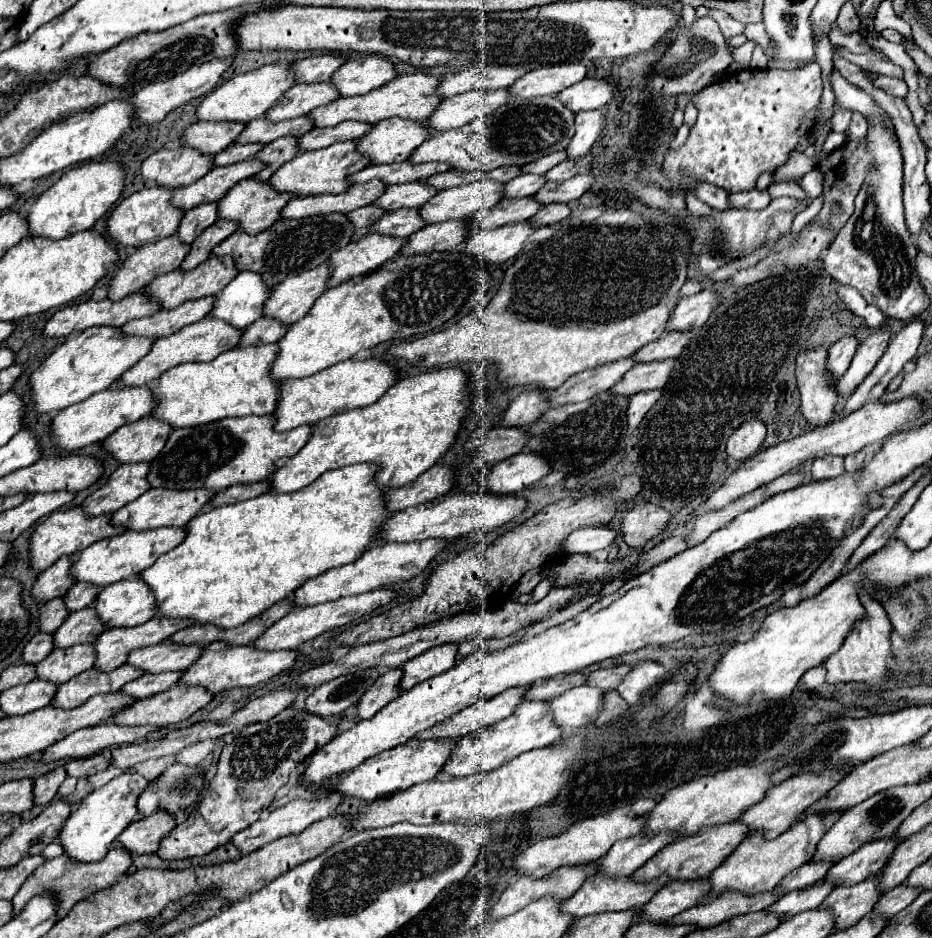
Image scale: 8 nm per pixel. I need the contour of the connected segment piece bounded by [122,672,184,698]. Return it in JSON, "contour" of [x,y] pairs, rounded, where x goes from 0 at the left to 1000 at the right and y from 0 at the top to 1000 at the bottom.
{"contour":[[[176,716],[176,719],[163,719],[163,721],[152,721],[150,725],[144,725],[139,731],[133,731],[131,738],[135,738],[137,742],[146,742],[146,744],[157,744],[157,742],[165,742],[174,736],[185,733],[197,716]]]}

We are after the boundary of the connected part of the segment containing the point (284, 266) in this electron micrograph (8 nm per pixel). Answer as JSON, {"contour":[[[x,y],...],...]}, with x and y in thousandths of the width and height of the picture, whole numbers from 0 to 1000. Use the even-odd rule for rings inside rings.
{"contour":[[[348,228],[348,230],[333,230],[333,232],[322,232],[322,235],[298,235],[292,239],[292,243],[268,252],[264,247],[251,247],[245,252],[240,258],[236,258],[230,264],[232,273],[251,273],[253,284],[258,288],[270,288],[279,290],[283,294],[283,301],[294,307],[309,294],[322,292],[330,286],[339,286],[339,281],[345,281],[354,275],[356,269],[369,264],[371,260],[378,258],[380,249],[380,239],[373,235],[371,228]]]}

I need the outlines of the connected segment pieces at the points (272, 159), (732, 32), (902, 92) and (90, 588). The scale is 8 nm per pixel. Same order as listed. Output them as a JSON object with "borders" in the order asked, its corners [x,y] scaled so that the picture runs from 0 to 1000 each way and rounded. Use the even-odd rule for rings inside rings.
{"borders":[[[[303,145],[298,149],[294,149],[292,154],[285,154],[283,160],[279,160],[275,164],[277,171],[285,173],[285,179],[275,186],[277,192],[283,192],[288,194],[290,188],[307,173],[311,173],[318,164],[322,164],[322,158],[320,158],[320,147],[318,145]]],[[[764,11],[762,17],[773,26],[773,32],[779,41],[785,41],[785,38],[792,38],[792,36],[798,36],[798,26],[788,21],[785,17],[781,17],[779,13],[775,11]]],[[[942,81],[940,87],[938,87],[942,94],[946,94],[948,98],[957,100],[957,102],[966,102],[966,104],[972,104],[974,102],[974,92],[970,85],[966,83],[955,83],[955,81]]],[[[92,620],[79,623],[79,627],[75,627],[75,631],[71,633],[73,650],[79,652],[79,650],[86,650],[86,648],[97,646],[99,640],[103,640],[105,631],[107,631],[107,627],[103,623],[92,623]]]]}

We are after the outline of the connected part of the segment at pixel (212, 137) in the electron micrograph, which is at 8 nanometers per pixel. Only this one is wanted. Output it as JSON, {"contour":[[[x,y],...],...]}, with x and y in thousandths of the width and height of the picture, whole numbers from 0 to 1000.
{"contour":[[[210,130],[197,141],[197,154],[219,164],[234,164],[253,151],[262,130]]]}

